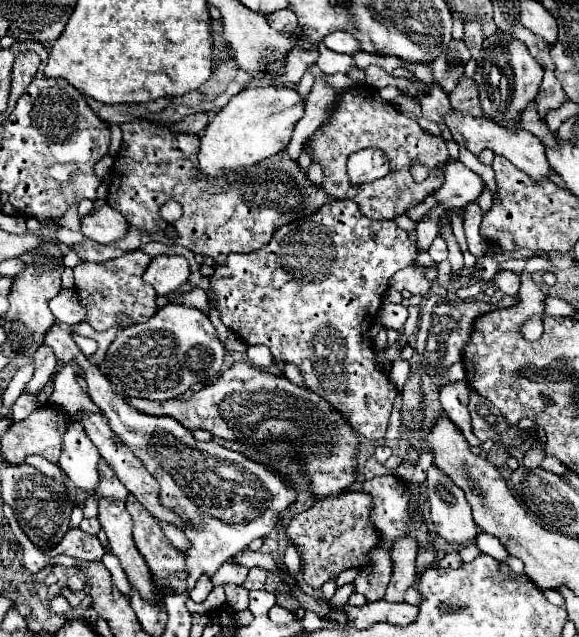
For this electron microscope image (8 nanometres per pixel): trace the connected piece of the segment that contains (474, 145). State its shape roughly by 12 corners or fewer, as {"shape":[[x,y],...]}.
{"shape":[[445,115],[453,141],[491,149],[533,179],[553,169],[535,135],[507,133],[487,117]]}

